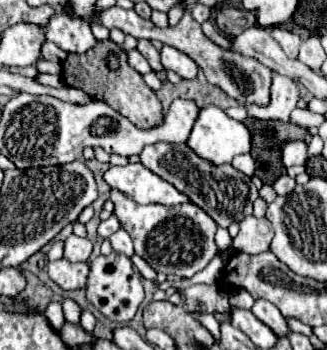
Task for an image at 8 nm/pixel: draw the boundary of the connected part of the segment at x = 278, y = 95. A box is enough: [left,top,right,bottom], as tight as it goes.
[245,73,299,121]

